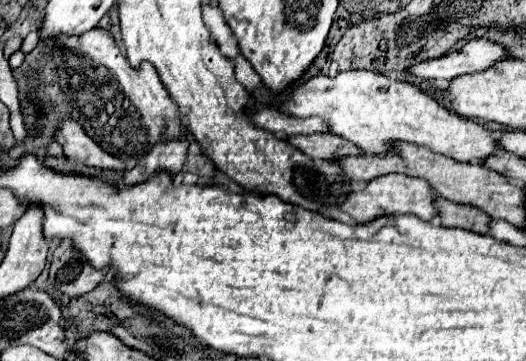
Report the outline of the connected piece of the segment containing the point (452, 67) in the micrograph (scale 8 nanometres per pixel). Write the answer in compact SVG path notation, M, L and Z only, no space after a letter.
M486 39L468 41L460 51L452 51L438 59L426 59L406 69L408 75L420 79L454 79L464 73L476 73L492 67L496 61L506 59L506 51L502 45L490 43Z

